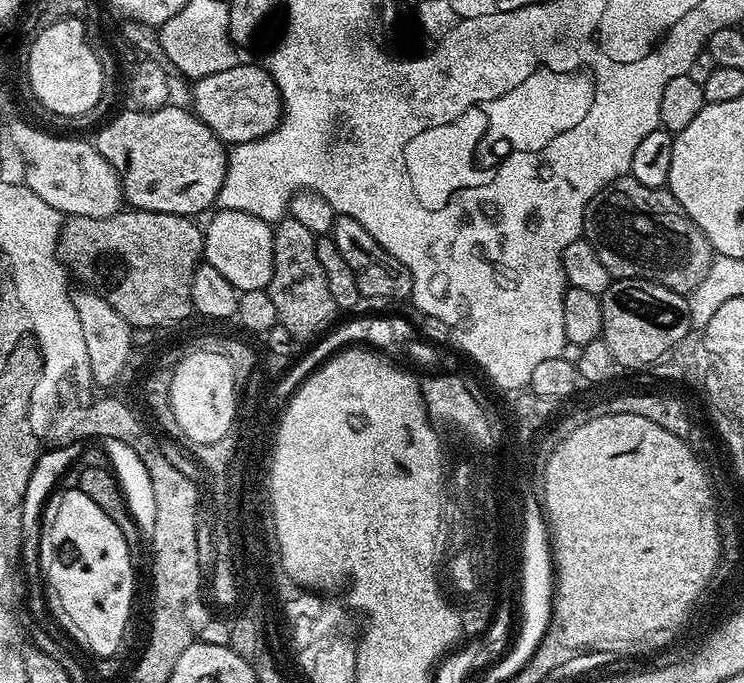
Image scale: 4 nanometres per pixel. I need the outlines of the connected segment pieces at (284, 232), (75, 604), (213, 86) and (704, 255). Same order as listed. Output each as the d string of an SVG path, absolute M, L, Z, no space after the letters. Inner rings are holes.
M291 218L279 221L272 230L272 277L266 291L270 294L270 299L274 301L277 321L290 330L290 334L297 342L315 341L329 331L338 320L336 317L338 309L334 298L330 295L330 286L326 283L326 273L318 263L316 238L317 233L306 230L306 226L302 226L302 222Z
M68 486L65 488L65 492L61 492L61 490L52 492L47 500L47 504L45 504L43 508L43 515L47 517L47 519L45 519L40 526L40 570L47 587L50 589L51 595L52 592L56 595L56 600L60 603L61 610L68 615L69 622L77 628L75 631L78 635L91 642L92 648L96 648L96 652L112 652L112 649L116 648L116 641L120 640L120 631L124 629L124 619L128 616L128 591L130 591L130 581L132 581L132 576L128 576L129 553L124 552L124 540L120 540L122 530L114 524L113 519L111 519L93 499L88 498L86 494L80 492L76 486Z
M239 62L232 69L197 79L191 86L191 111L203 124L210 126L225 145L235 146L260 140L280 124L280 91L267 67Z
M626 175L607 184L584 210L583 239L591 240L602 266L618 280L649 280L666 286L678 294L688 296L710 270L714 249L702 230L684 213L684 207L674 198L667 187L642 186L632 175ZM596 228L605 228L608 236L596 237Z

